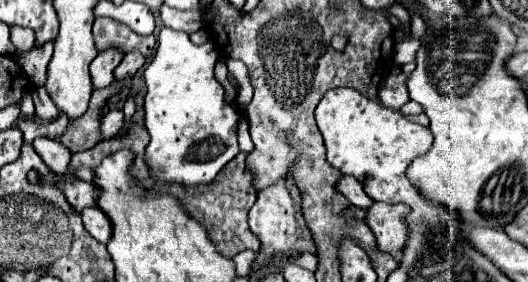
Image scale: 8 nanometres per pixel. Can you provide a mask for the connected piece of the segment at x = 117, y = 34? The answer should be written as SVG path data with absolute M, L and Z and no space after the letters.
M96 18L92 32L94 32L94 42L96 42L98 50L118 48L124 54L134 52L134 50L144 56L154 54L154 44L156 44L154 36L140 36L140 34L132 32L128 26L116 22L112 18Z

